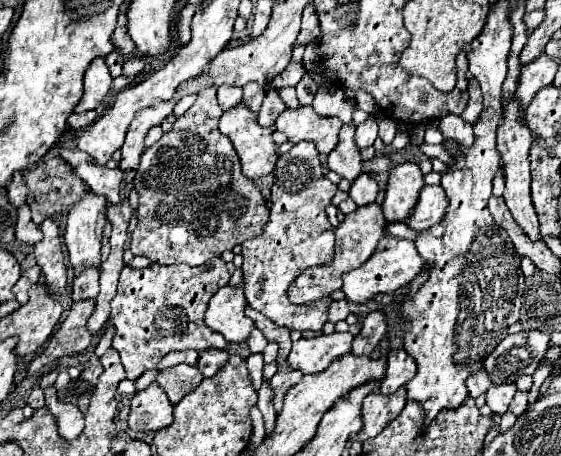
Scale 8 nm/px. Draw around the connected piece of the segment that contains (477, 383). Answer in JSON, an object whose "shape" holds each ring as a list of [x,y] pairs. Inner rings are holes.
{"shape":[[[480,370],[478,374],[472,374],[472,376],[466,380],[466,388],[468,388],[470,398],[478,398],[478,396],[484,394],[490,386],[492,386],[492,384],[490,384],[490,374],[486,374],[486,370]]]}

